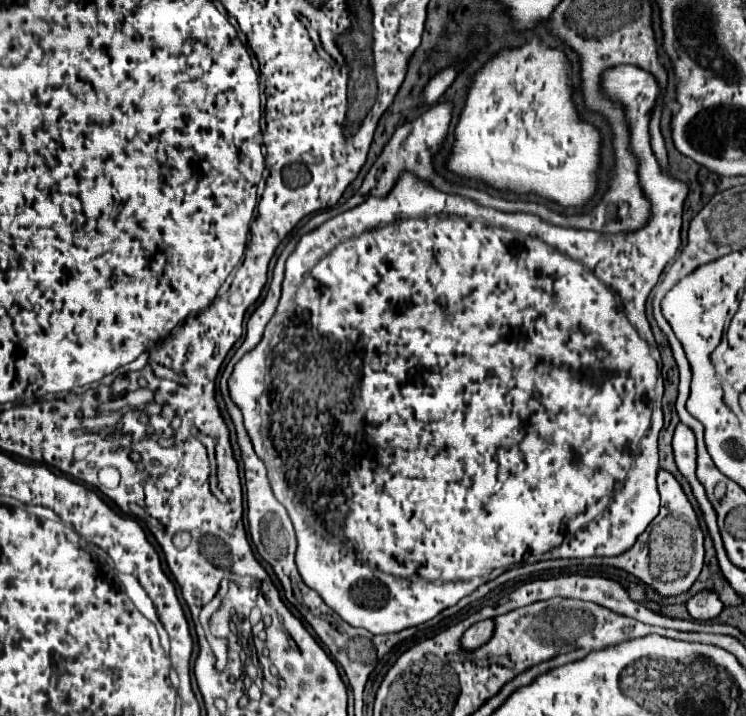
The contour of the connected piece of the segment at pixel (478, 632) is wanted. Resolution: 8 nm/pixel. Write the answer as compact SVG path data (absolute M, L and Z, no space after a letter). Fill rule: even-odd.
M483 620L479 624L473 624L469 630L465 630L465 634L461 636L461 646L465 652L471 652L479 646L483 646L493 632L493 620Z

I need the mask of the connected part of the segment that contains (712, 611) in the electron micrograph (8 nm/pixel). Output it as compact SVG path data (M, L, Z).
M699 592L695 594L689 602L687 602L687 612L693 620L697 622L707 622L719 616L719 612L723 610L723 604L719 600L719 596L715 592Z

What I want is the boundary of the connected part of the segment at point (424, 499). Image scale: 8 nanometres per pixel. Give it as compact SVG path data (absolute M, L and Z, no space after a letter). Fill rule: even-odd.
M619 64L613 68L607 68L601 74L601 90L605 94L607 100L619 104L625 114L627 114L627 124L629 124L629 150L631 154L637 156L639 162L639 186L647 198L647 202L651 204L651 216L649 222L635 230L635 232L619 232L619 234L603 234L603 232L593 232L593 230L579 230L579 228L563 228L563 226L555 226L549 224L545 220L541 220L535 214L527 214L527 212L499 212L495 208L485 208L481 204L477 204L471 198L459 196L459 194L447 194L437 190L435 186L431 186L429 182L423 182L423 178L411 174L405 170L405 174L399 174L395 186L391 188L391 192L385 198L375 198L369 196L363 204L355 206L349 212L343 212L331 220L327 220L325 224L321 224L317 230L301 236L297 248L293 250L293 254L287 258L287 266L285 266L285 280L283 280L283 294L277 306L277 312L273 316L273 320L267 324L263 337L255 350L247 352L237 364L235 370L229 378L229 394L231 400L239 406L241 414L243 414L243 424L245 430L253 442L253 448L257 452L257 456L263 460L265 468L267 468L267 478L269 484L273 488L275 498L279 498L279 502L285 506L285 510L289 512L289 518L295 526L297 532L297 568L299 574L303 578L303 582L313 588L315 592L319 592L319 596L323 598L323 602L333 608L347 624L351 626L359 626L369 630L371 634L391 634L391 632L399 632L403 628L411 628L417 624L423 624L431 618L435 618L439 612L443 612L449 606L455 606L461 598L473 594L481 584L497 578L499 574L503 574L505 570L513 568L513 566L521 566L523 562L527 562L527 554L531 554L533 560L539 560L539 554L547 554L551 552L551 560L562 558L591 558L591 556L619 556L623 552L627 552L635 540L639 538L639 534L645 532L645 528L649 526L649 522L659 514L659 492L657 492L657 472L659 472L659 456L657 456L657 434L663 426L663 410L662 410L662 396L664 394L664 380L661 377L661 370L659 370L659 358L653 356L651 348L655 346L654 335L651 326L645 318L645 302L649 296L649 292L653 290L653 286L657 284L663 268L669 264L669 260L677 254L679 244L681 244L681 214L683 214L683 202L687 196L687 186L679 180L675 180L673 176L663 174L663 170L659 168L659 164L655 162L651 144L649 144L649 116L651 110L655 106L657 94L659 94L659 86L655 82L655 78L645 72L639 70L637 66L631 64ZM439 210L475 210L475 214L479 214L479 218L459 218L459 214L439 214ZM317 246L335 246L335 250L331 250L331 254L325 254L319 262L317 262Z

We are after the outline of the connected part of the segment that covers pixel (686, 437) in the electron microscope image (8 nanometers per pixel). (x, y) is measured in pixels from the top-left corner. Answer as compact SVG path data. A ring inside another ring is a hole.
M683 422L677 424L675 434L673 434L673 454L675 454L677 468L683 474L683 478L689 482L689 486L701 486L701 482L695 476L695 466L697 466L697 462L695 462L695 458L697 458L695 434Z

